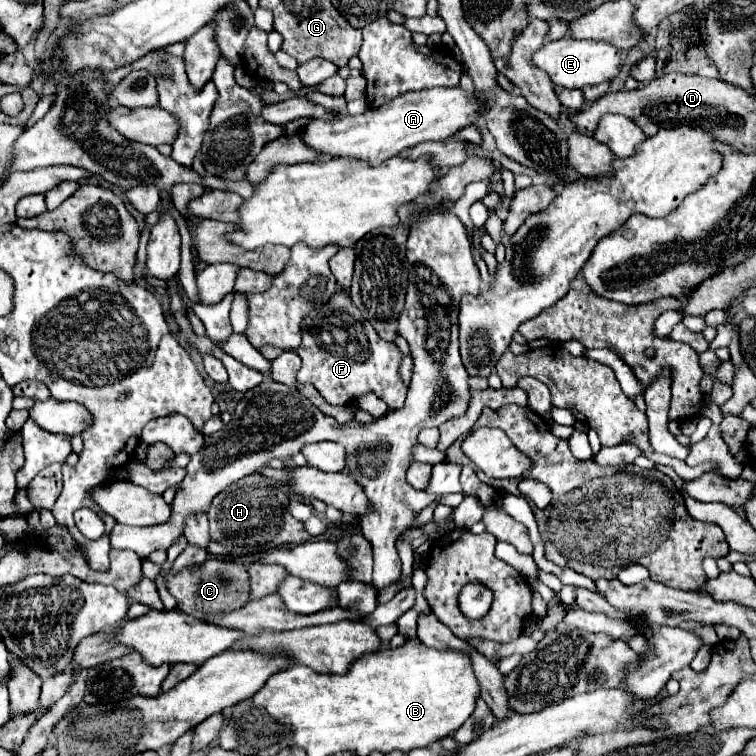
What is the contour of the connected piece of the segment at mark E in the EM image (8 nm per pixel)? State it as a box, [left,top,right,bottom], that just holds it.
[534,38,624,90]

